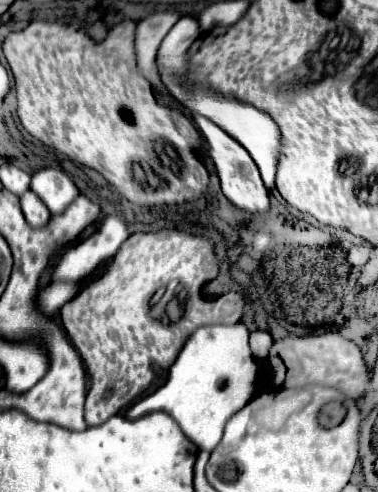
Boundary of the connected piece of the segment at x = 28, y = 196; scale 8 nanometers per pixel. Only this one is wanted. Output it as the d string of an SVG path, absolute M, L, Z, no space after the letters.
M31 189L21 195L21 209L23 209L25 219L29 221L31 227L45 225L49 221L49 215L51 215L47 205L41 199L37 199L37 195Z

